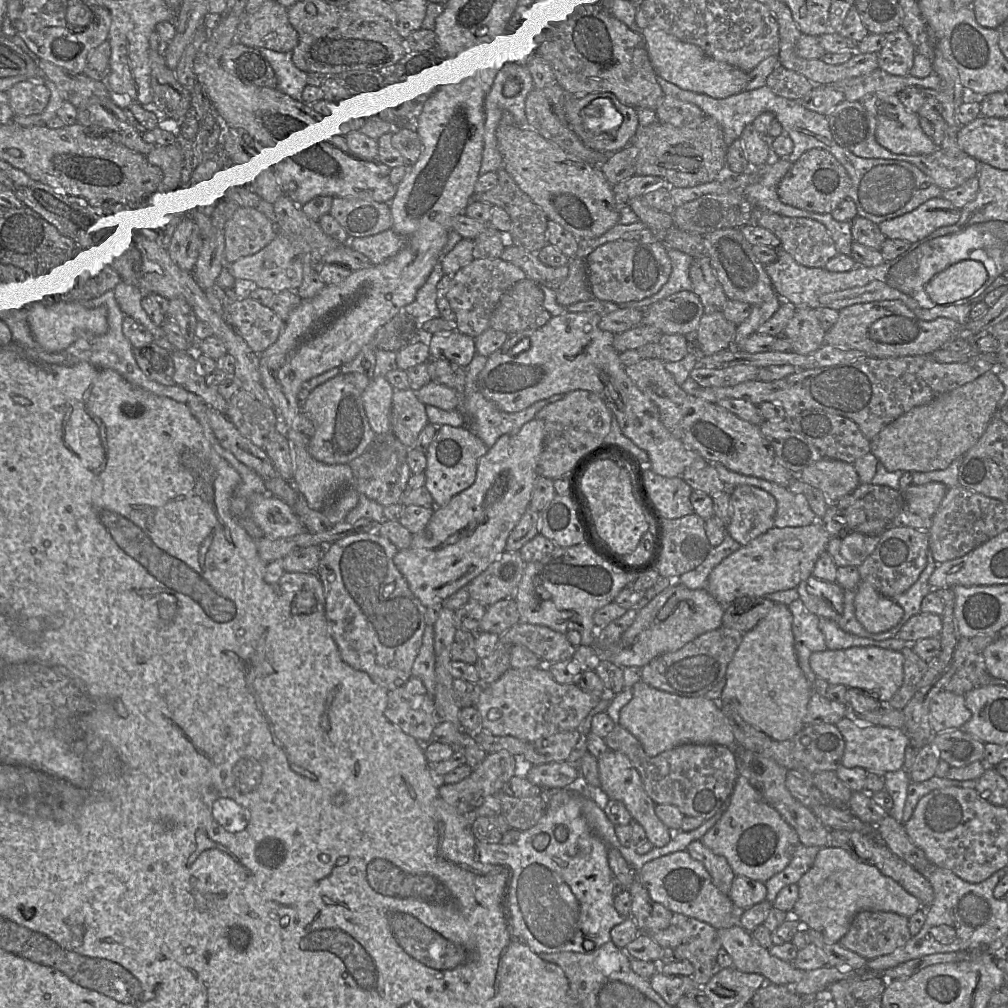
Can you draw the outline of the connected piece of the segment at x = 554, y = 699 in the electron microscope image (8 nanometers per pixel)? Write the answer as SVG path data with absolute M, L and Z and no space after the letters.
M543 664L515 669L510 667L500 678L483 684L476 704L482 727L495 736L513 736L533 742L559 732L580 729L601 697L585 692L576 684L557 682Z

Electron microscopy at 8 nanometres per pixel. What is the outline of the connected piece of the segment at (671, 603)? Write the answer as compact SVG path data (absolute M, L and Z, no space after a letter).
M678 581L655 596L638 611L634 622L622 634L619 649L602 655L620 667L642 668L657 656L679 650L701 634L722 626L724 608L710 595L706 588L689 589Z

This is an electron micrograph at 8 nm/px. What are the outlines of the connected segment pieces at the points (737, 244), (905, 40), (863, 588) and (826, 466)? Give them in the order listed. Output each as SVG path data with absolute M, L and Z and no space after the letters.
M722 228L702 236L706 242L711 266L728 300L756 305L771 297L775 292L772 282L764 265L753 253L753 245L746 240L740 228Z
M899 28L886 35L883 48L878 52L878 68L895 76L910 74L916 50L908 33Z
M861 580L855 590L855 616L869 632L885 632L903 617L903 609L892 598L880 594L870 583Z
M827 457L808 466L798 476L822 491L830 502L852 493L860 484L853 464Z

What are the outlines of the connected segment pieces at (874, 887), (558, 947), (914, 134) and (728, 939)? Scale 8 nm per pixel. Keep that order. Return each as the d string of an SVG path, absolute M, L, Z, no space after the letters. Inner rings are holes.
M822 847L812 867L797 885L799 897L791 915L805 928L822 933L828 943L838 943L848 932L853 918L859 912L893 912L911 917L922 909L920 900L895 880L882 874L875 866L855 859L839 847Z
M583 780L578 794L571 796L564 805L547 804L546 811L540 821L532 828L520 833L518 840L511 844L490 844L477 840L477 853L483 864L490 864L495 868L504 868L507 877L507 890L504 907L508 916L508 923L514 935L523 941L536 954L559 952L593 952L603 944L611 941L612 928L622 923L626 918L620 915L614 907L614 875L608 863L608 850L617 849L625 861L639 871L647 862L661 856L687 850L688 845L702 837L721 818L727 809L727 800L719 811L710 819L692 831L676 831L671 841L658 848L653 848L646 854L638 854L634 849L624 847L615 833L615 825L611 823L603 810L601 789L590 788ZM559 826L566 826L568 837L565 842L557 841L555 830ZM545 833L549 835L549 843L545 850L536 851L532 845L534 837Z
M876 93L863 97L860 102L876 121L877 142L892 153L929 155L939 149L932 138L922 130L919 115L908 111L897 95Z
M739 923L719 929L718 935L722 947L733 960L733 967L740 971L758 973L770 983L787 986L793 986L803 977L805 971L773 956Z

